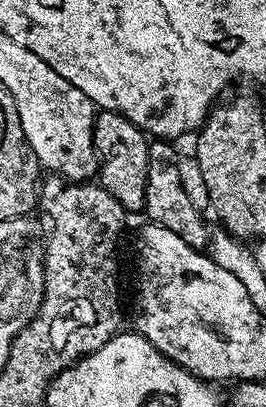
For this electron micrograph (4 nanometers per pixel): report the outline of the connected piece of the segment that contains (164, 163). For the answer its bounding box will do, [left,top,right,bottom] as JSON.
[145,138,209,249]

